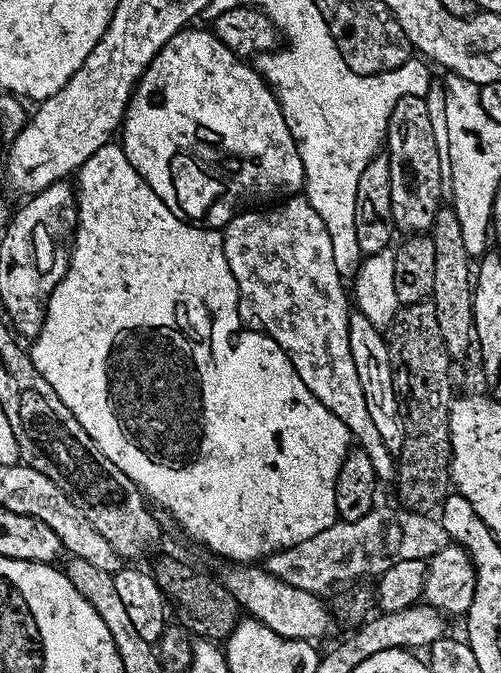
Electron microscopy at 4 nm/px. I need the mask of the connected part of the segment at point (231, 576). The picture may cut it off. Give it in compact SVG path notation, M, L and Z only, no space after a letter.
M228 566L222 576L226 590L237 599L241 609L251 619L261 620L274 634L282 634L282 638L320 642L328 632L328 616L330 608L324 605L315 592L298 590L278 578L274 578L262 566Z

